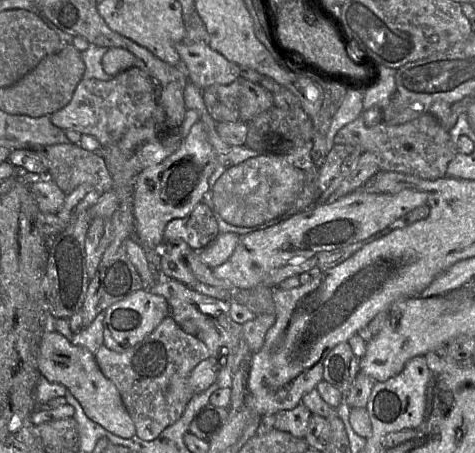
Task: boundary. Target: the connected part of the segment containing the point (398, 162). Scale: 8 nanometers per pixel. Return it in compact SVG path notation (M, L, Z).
M423 114L417 119L401 125L387 125L380 122L367 126L362 116L342 127L336 134L335 144L353 145L362 152L372 152L379 159L380 171L393 171L416 176L426 180L435 180L446 176L450 161L456 155L449 131L445 130L436 117Z

